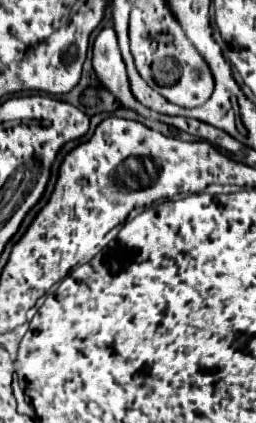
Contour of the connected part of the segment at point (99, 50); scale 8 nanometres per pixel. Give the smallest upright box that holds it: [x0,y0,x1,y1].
[93,28,163,118]

